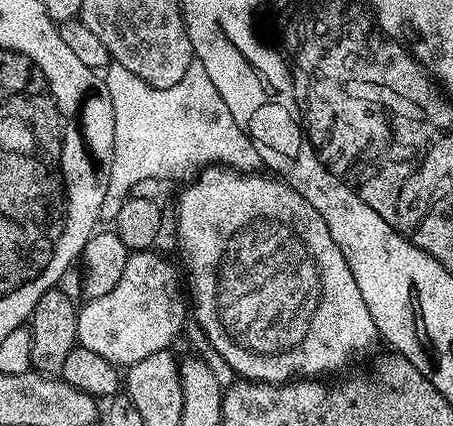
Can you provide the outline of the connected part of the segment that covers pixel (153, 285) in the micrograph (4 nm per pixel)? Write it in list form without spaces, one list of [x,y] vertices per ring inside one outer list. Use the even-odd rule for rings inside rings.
[[[155,251],[129,252],[126,267],[114,289],[79,306],[76,315],[79,348],[102,355],[102,359],[117,367],[139,363],[154,355],[154,351],[169,348],[184,325],[186,297],[182,292],[181,274],[178,269],[176,274],[175,267],[168,261],[171,260],[167,256]]]

